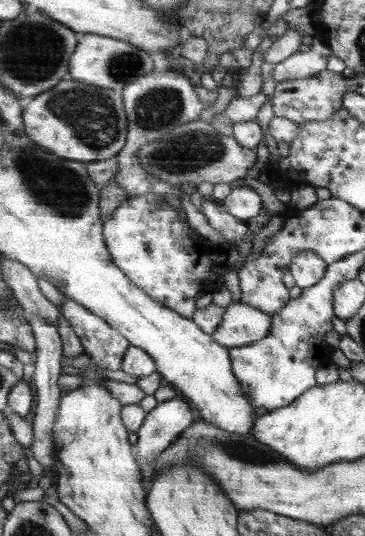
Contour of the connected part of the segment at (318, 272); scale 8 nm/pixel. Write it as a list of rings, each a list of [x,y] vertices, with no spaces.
[[[305,249],[295,257],[291,265],[291,273],[297,285],[305,290],[318,285],[327,276],[329,266],[329,263],[319,253]]]

